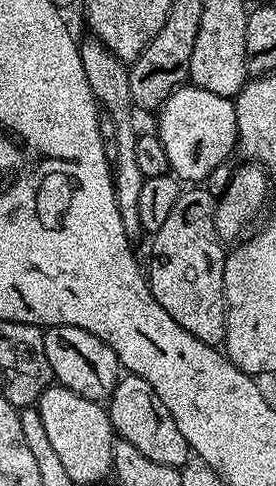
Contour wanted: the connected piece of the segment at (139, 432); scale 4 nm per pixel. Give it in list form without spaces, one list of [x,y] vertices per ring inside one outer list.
[[[125,374],[120,377],[115,390],[109,395],[107,401],[109,421],[113,423],[114,433],[120,439],[131,442],[139,454],[147,454],[151,462],[159,462],[163,466],[171,466],[181,470],[188,463],[191,457],[191,449],[187,438],[179,434],[179,426],[175,426],[175,418],[163,402],[159,402],[159,394],[151,390],[143,378],[132,374]]]

